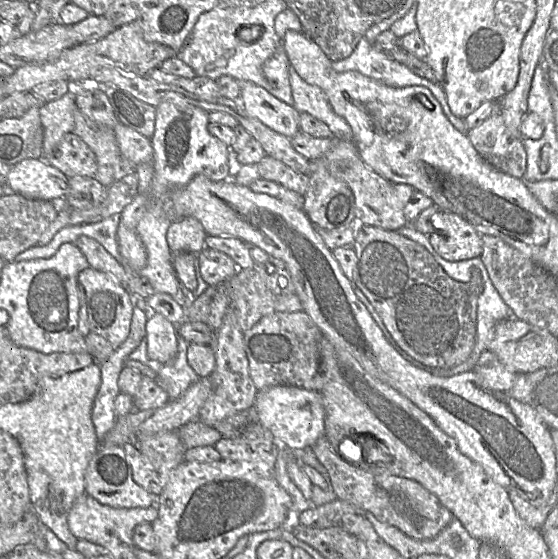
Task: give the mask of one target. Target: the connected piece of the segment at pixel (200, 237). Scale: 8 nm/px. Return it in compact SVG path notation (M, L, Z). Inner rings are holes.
M181 218L169 225L166 240L173 254L198 254L205 246L207 233L203 225L195 218Z

